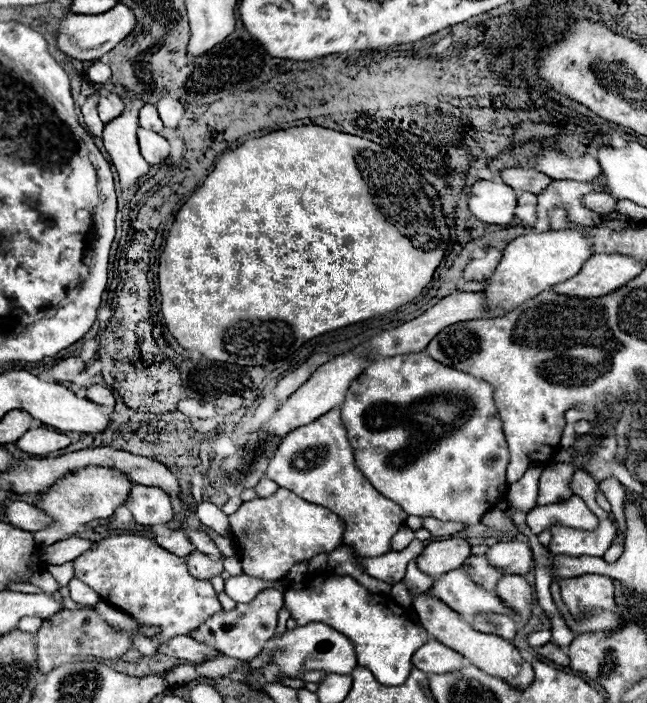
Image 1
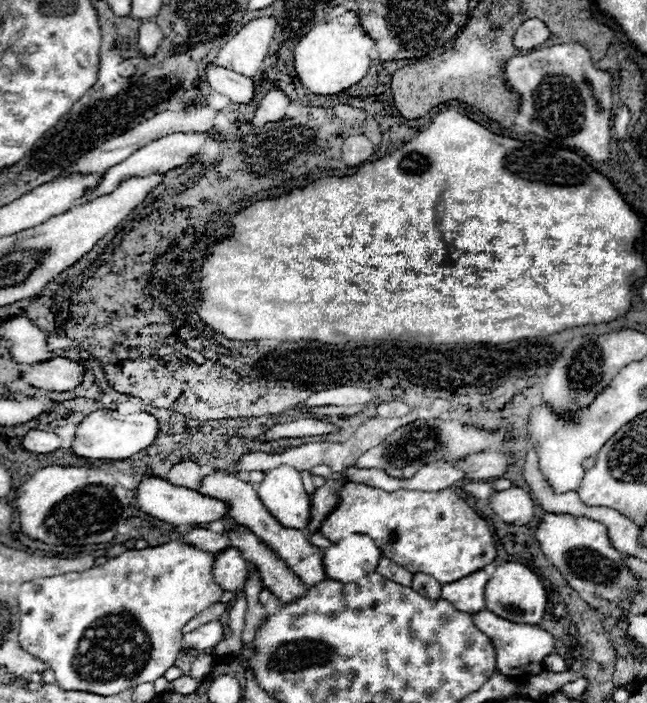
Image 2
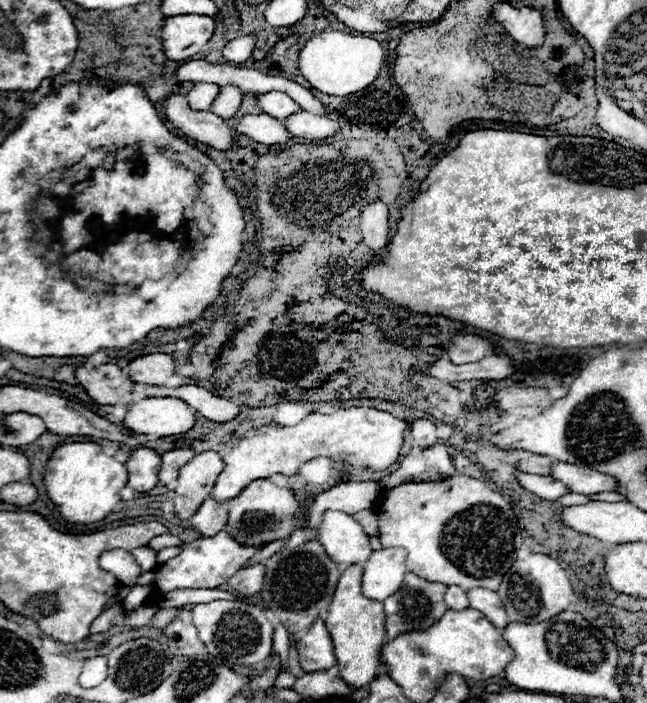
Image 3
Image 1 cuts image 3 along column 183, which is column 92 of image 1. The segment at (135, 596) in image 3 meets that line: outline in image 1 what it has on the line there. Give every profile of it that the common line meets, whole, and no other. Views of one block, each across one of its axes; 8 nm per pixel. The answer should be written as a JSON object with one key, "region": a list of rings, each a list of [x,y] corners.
{"region":[[[110,536],[94,544],[96,548],[90,548],[90,552],[84,552],[74,560],[74,576],[88,584],[92,590],[100,594],[100,598],[122,612],[136,618],[142,626],[156,626],[160,632],[156,634],[158,642],[168,642],[174,636],[190,636],[204,620],[212,618],[214,614],[222,612],[222,606],[218,602],[218,596],[210,582],[198,580],[188,572],[186,558],[174,556],[172,552],[158,546],[152,538],[144,536]]]}

